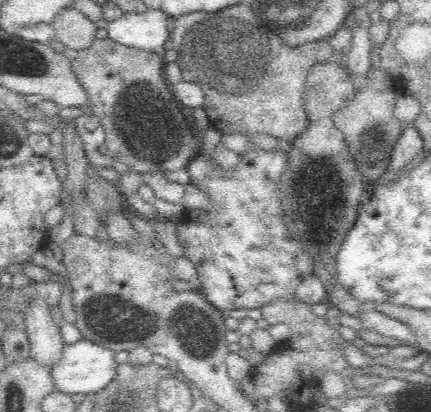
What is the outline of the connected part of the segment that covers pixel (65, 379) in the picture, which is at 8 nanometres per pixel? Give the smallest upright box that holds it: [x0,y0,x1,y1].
[50,338,118,396]

